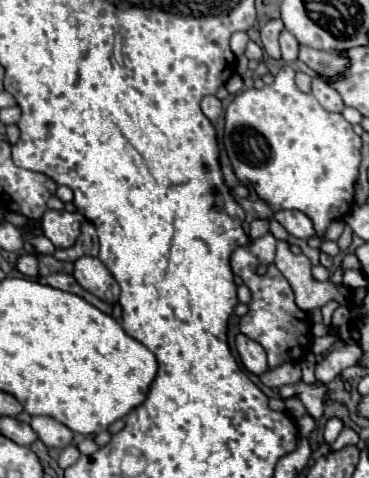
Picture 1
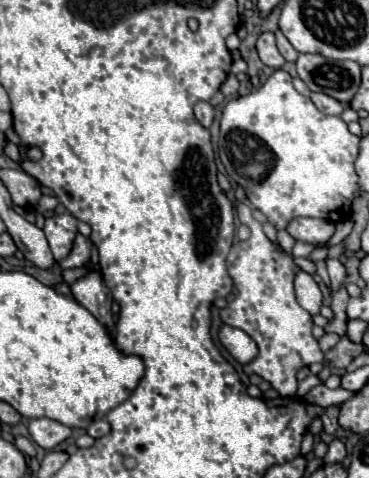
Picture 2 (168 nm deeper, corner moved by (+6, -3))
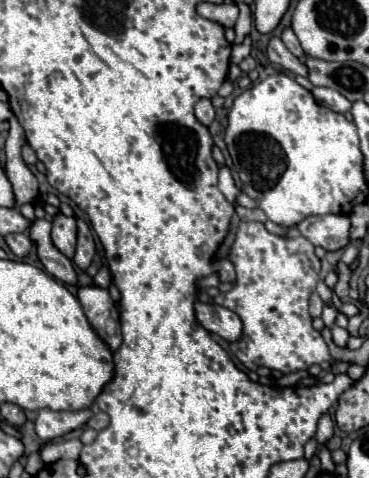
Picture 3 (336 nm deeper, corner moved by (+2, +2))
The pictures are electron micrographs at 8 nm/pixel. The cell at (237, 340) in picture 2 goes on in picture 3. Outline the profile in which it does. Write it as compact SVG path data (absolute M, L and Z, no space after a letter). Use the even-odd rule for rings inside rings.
M196 302L196 318L208 332L218 334L226 342L240 340L240 336L244 332L242 330L242 320L234 312L222 308L218 304Z

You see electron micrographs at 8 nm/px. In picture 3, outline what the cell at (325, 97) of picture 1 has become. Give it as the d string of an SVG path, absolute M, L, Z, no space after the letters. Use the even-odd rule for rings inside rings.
M314 88L312 94L314 94L314 98L316 98L320 104L328 106L328 108L334 110L334 112L342 112L342 114L344 114L344 112L348 112L350 106L352 106L350 100L346 100L340 92L336 92L336 90L332 90L332 88Z

